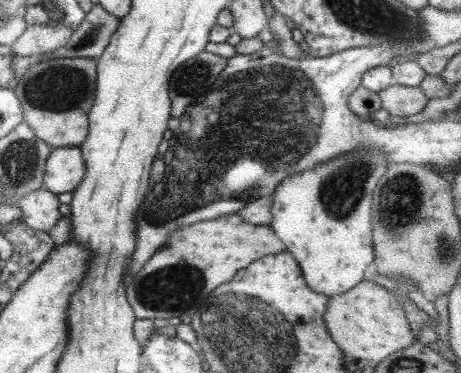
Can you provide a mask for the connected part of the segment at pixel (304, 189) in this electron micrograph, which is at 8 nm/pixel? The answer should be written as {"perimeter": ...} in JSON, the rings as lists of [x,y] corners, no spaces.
{"perimeter":[[[361,146],[359,150],[341,154],[318,168],[287,176],[276,187],[271,210],[273,219],[269,226],[300,265],[304,281],[313,292],[332,298],[352,291],[364,281],[366,268],[375,260],[370,224],[373,194],[387,168],[385,154],[379,148]]]}

